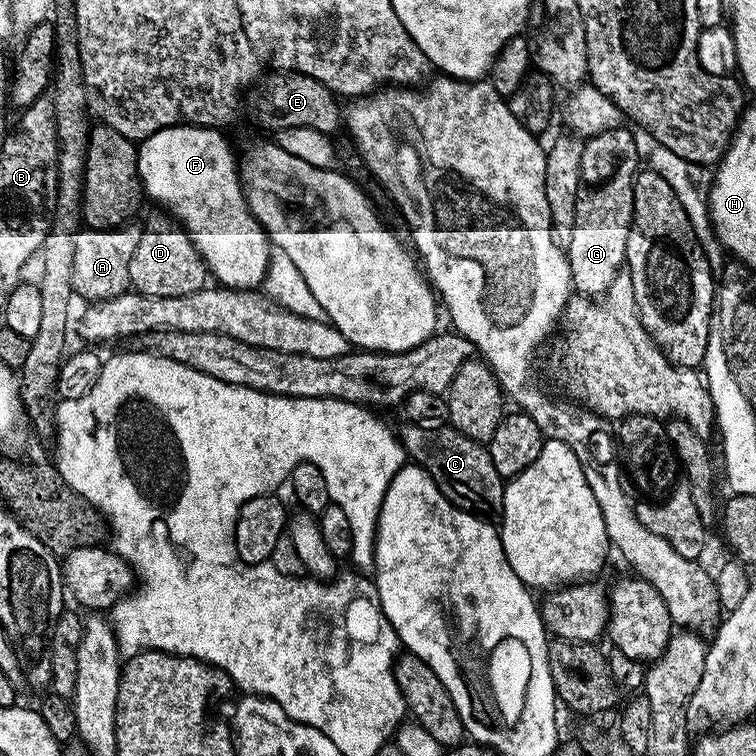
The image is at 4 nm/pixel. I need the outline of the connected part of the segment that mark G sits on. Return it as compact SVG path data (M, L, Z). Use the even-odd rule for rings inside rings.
M626 128L599 132L584 143L574 229L566 249L573 289L579 295L599 298L626 262L626 242L633 220L633 182L640 168L636 140Z

